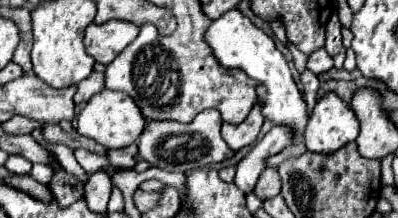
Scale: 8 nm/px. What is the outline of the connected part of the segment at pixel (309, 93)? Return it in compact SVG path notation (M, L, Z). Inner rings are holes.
M305 70L305 72L301 74L301 82L303 82L303 100L305 100L305 104L307 104L307 116L309 116L311 110L313 110L313 106L315 106L315 102L317 102L319 80L317 80L317 76L315 76L313 72Z

